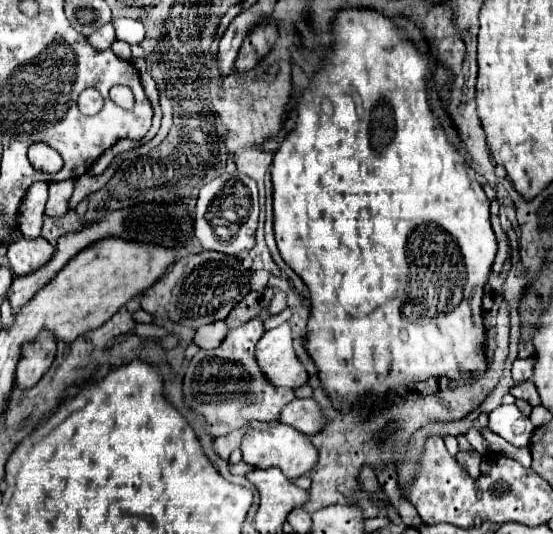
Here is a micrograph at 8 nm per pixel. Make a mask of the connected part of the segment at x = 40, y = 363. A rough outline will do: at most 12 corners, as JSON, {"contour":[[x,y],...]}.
{"contour":[[42,331],[26,343],[16,385],[34,387],[52,365],[56,339]]}

